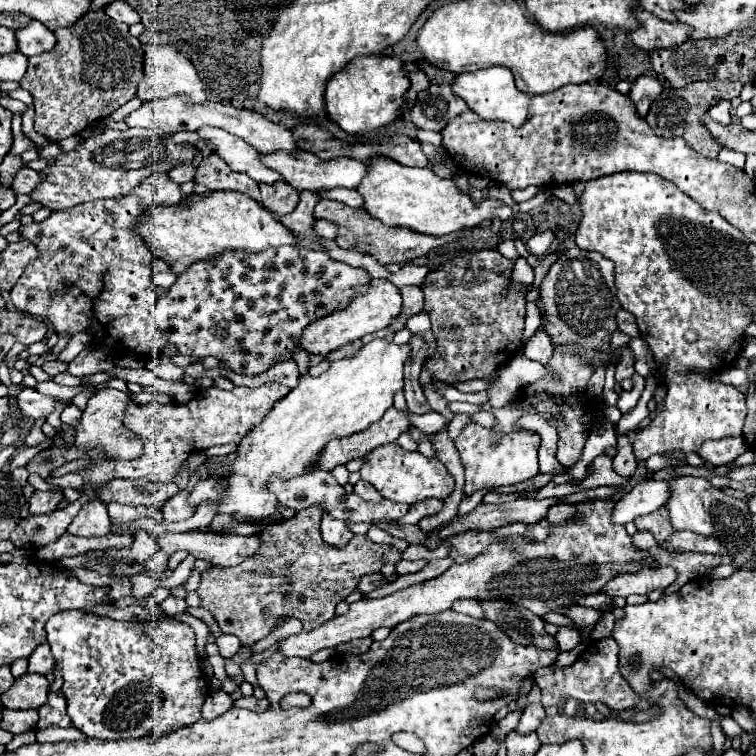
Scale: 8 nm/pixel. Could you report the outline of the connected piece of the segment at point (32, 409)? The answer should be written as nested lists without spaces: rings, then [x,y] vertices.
[[[24,387],[18,397],[16,397],[16,405],[22,413],[22,417],[28,417],[28,419],[38,419],[38,417],[46,417],[48,413],[52,413],[54,405],[56,405],[56,399],[52,397],[46,397],[46,395],[40,395],[38,391],[30,389],[30,387]]]

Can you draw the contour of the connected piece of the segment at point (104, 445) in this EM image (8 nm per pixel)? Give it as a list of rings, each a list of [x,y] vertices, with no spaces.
[[[108,387],[98,389],[88,399],[88,405],[82,413],[80,425],[76,427],[76,447],[82,447],[82,449],[96,447],[114,459],[136,459],[136,457],[140,457],[140,451],[142,451],[140,439],[136,439],[136,435],[132,435],[132,431],[122,427],[124,407],[128,405],[128,401],[130,401],[130,397],[122,391],[108,389]]]

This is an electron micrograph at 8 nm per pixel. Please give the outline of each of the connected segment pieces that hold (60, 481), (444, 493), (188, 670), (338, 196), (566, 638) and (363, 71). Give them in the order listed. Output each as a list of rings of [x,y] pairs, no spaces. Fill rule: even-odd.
[[[69,473],[62,477],[48,477],[48,479],[46,479],[46,482],[52,486],[73,487],[80,489],[80,495],[84,493],[84,489],[82,488],[84,487],[84,481],[82,477],[77,473]]]
[[[398,443],[376,447],[376,451],[368,453],[364,459],[366,463],[360,469],[360,477],[372,483],[386,499],[414,505],[416,501],[430,497],[446,499],[454,491],[454,477],[436,457],[424,457],[420,451],[406,451]]]
[[[64,611],[48,619],[46,639],[62,669],[62,693],[68,701],[68,715],[72,725],[86,737],[104,741],[162,737],[166,733],[194,725],[202,717],[200,709],[210,689],[198,663],[194,631],[186,623],[174,619],[116,621],[82,611]]]
[[[334,187],[334,189],[324,189],[320,191],[320,197],[324,199],[336,199],[336,201],[342,201],[350,207],[362,207],[362,197],[358,195],[358,191],[354,189],[342,189],[342,187]]]
[[[562,627],[556,635],[556,641],[558,641],[560,651],[572,651],[580,643],[580,633],[572,627]]]
[[[362,55],[328,79],[324,95],[326,111],[344,131],[366,135],[398,119],[404,105],[402,97],[408,89],[410,79],[400,59],[388,55]]]

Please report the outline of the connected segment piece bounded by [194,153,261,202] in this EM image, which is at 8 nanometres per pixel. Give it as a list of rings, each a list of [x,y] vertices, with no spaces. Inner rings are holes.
[[[210,153],[208,157],[202,159],[202,163],[196,169],[194,181],[204,185],[210,191],[216,191],[216,189],[240,191],[252,197],[254,201],[260,202],[261,200],[258,183],[244,173],[232,171],[216,153]]]

